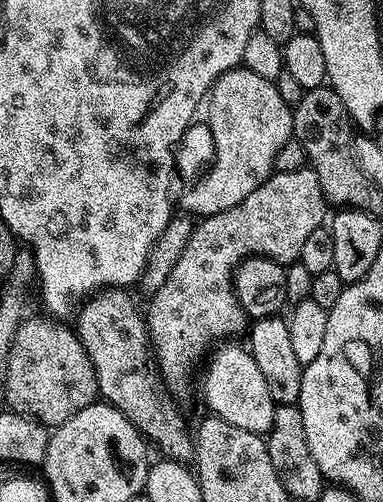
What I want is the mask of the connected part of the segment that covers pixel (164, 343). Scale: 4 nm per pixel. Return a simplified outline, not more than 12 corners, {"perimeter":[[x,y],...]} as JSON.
{"perimeter":[[273,171],[193,227],[146,323],[169,389],[245,331],[248,256],[297,263],[318,174]]}

